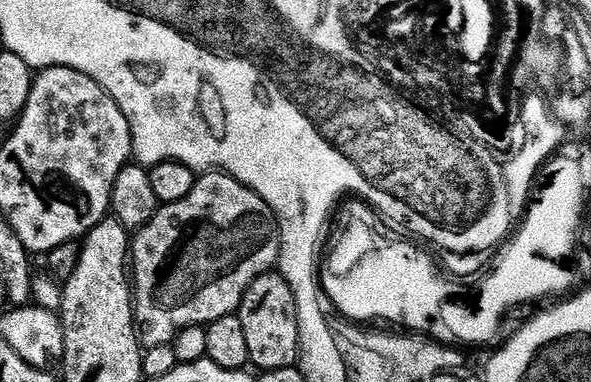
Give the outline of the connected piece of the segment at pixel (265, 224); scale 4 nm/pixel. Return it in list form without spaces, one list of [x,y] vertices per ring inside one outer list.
[[[210,170],[199,175],[192,186],[192,194],[180,202],[172,202],[159,207],[151,220],[142,228],[137,229],[132,236],[132,295],[134,297],[134,319],[136,327],[140,333],[140,343],[143,349],[155,348],[161,344],[170,344],[179,332],[185,328],[195,326],[205,326],[214,320],[219,320],[225,316],[233,316],[242,305],[244,294],[256,278],[260,278],[266,272],[275,271],[278,255],[282,249],[282,230],[278,226],[278,219],[273,210],[264,202],[264,198],[257,196],[248,186],[244,186],[234,176],[227,176],[221,170]]]

